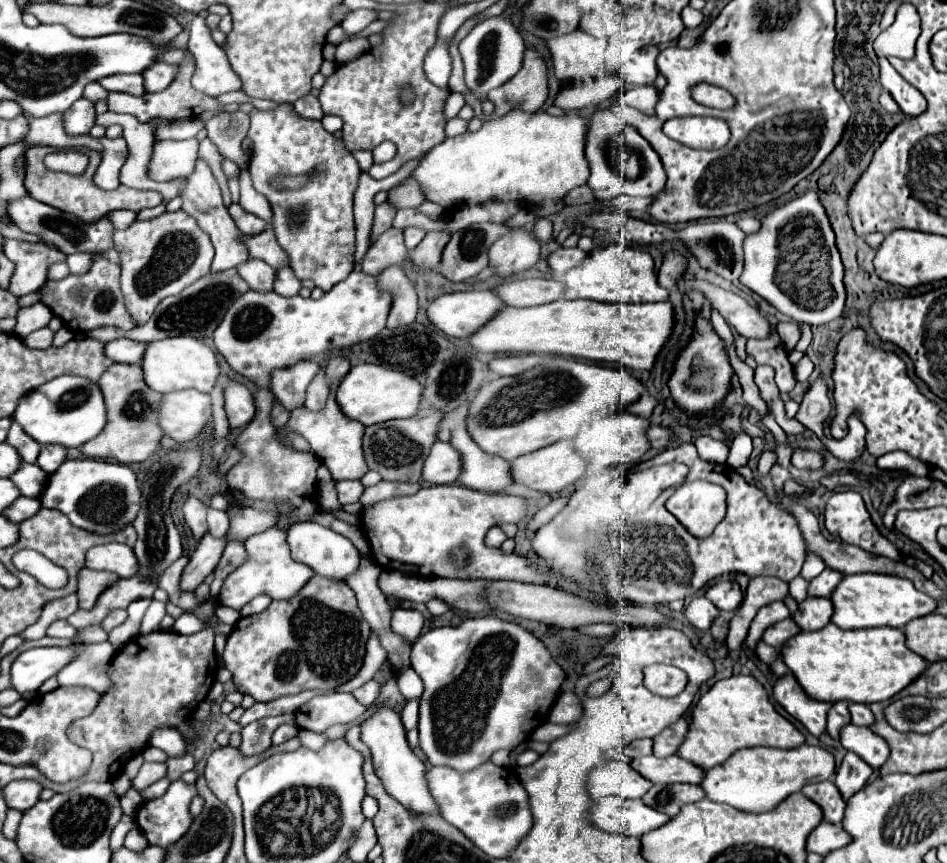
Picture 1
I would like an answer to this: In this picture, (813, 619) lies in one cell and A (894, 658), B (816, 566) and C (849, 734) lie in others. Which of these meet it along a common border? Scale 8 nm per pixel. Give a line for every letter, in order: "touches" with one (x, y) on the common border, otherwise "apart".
A: touches (815, 629)
B: apart
C: apart

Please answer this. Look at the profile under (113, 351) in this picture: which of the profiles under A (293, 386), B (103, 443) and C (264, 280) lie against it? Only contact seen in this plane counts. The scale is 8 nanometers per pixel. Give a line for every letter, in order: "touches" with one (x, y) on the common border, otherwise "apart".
A: apart
B: touches (126, 363)
C: apart

